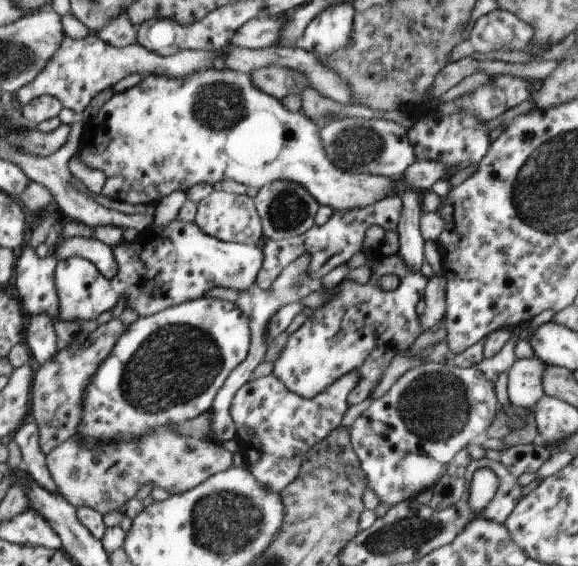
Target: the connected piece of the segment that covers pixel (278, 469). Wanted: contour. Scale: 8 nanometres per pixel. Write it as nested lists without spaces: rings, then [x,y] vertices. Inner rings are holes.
[[[358,372],[344,374],[340,380],[336,380],[328,388],[325,388],[318,396],[306,400],[294,392],[290,392],[274,374],[256,380],[248,381],[234,395],[232,406],[230,406],[230,416],[236,427],[236,440],[240,446],[240,453],[244,458],[244,466],[250,471],[250,474],[256,478],[258,484],[262,484],[268,492],[279,492],[292,484],[302,466],[302,459],[311,448],[314,448],[319,442],[322,442],[334,429],[340,426],[344,413],[348,410],[348,394],[356,388],[360,382]]]

